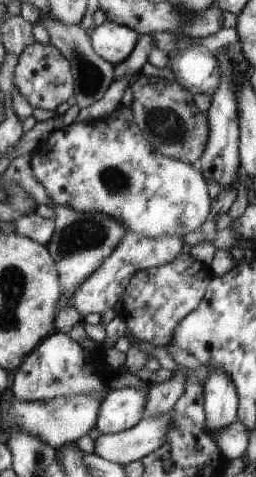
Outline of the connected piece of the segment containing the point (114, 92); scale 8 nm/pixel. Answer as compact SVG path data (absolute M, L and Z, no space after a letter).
M132 76L117 80L113 79L106 88L104 95L98 101L88 107L79 109L75 120L81 122L82 120L104 119L104 116L107 116L114 108L120 107L122 92L132 79Z

